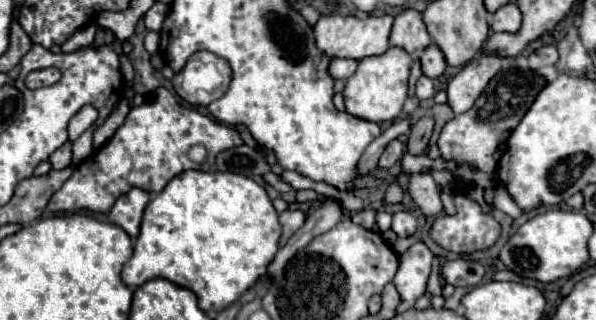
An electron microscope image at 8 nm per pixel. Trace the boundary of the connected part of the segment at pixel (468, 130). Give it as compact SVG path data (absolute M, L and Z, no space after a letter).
M510 68L510 70L498 72L488 82L484 96L478 98L478 102L472 106L472 110L456 116L454 120L450 120L444 126L444 130L438 138L442 158L446 158L446 160L454 158L458 164L470 162L482 172L494 172L496 170L494 152L506 144L510 132L518 126L518 122L530 110L536 96L540 94L540 90L546 84L548 84L548 80L538 72L524 72L520 68Z

